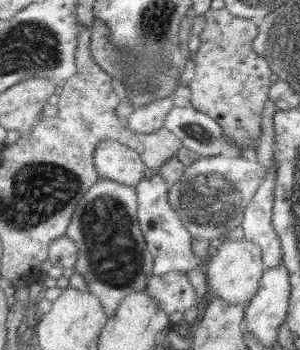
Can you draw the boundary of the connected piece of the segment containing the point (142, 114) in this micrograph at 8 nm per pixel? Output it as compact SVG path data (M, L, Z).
M175 96L165 97L132 109L127 116L129 128L137 134L149 134L164 126L168 112L174 107Z

